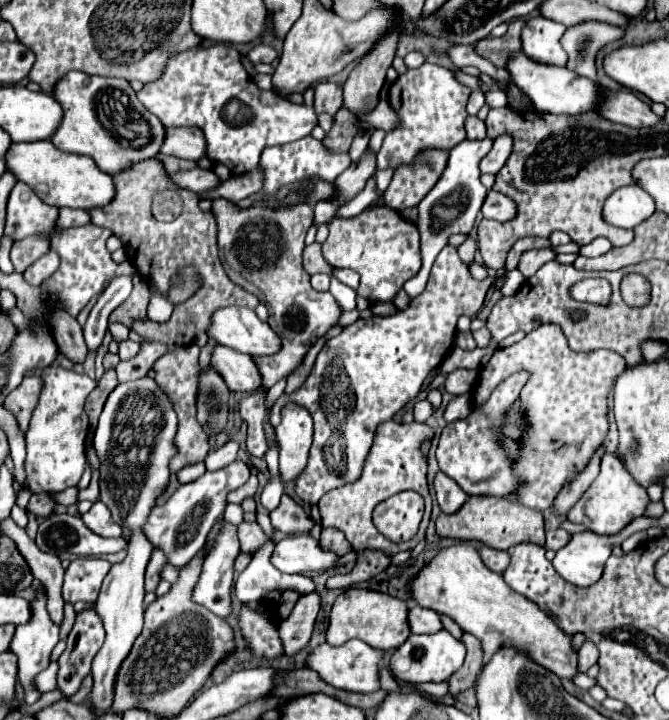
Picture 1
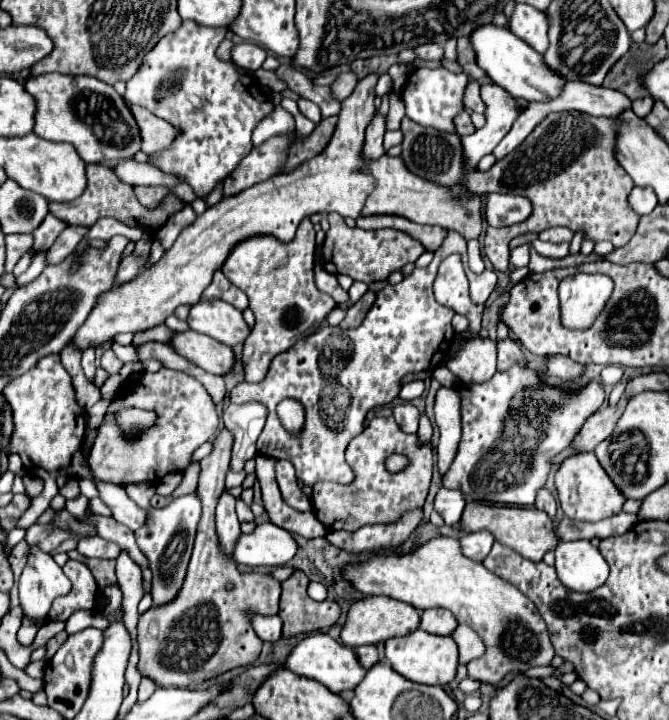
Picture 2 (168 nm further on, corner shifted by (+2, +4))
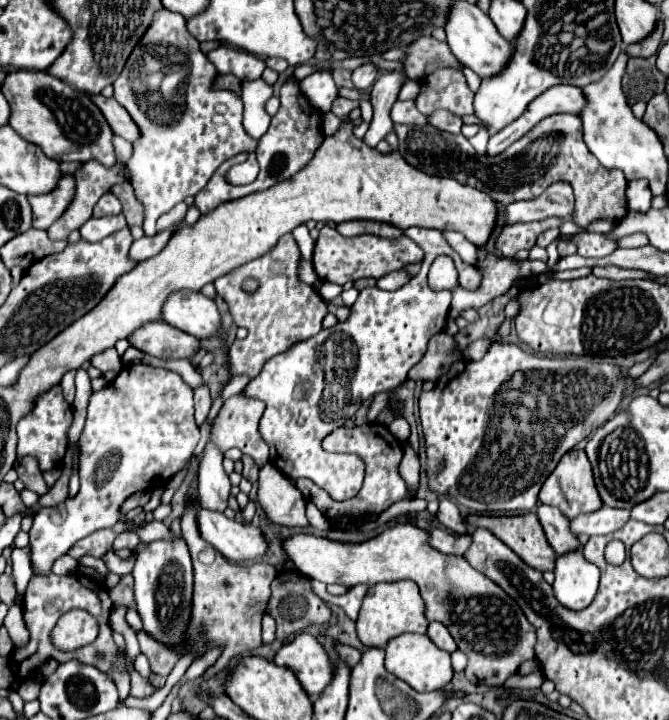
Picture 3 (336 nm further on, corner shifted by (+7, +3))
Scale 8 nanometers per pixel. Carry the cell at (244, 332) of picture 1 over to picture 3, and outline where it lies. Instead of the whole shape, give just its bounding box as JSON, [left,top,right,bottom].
[162,290,222,338]

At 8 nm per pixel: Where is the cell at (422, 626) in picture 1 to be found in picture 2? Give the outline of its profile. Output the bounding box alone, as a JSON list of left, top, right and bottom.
[419,609,457,635]

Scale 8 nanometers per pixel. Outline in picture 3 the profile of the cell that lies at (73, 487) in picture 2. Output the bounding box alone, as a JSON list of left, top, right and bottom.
[14,456,48,494]

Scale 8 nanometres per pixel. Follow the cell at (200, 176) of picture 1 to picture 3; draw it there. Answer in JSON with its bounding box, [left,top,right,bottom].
[46,160,128,240]

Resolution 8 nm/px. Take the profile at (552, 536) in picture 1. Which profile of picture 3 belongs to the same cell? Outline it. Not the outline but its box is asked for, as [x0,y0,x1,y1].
[570,506,630,534]

